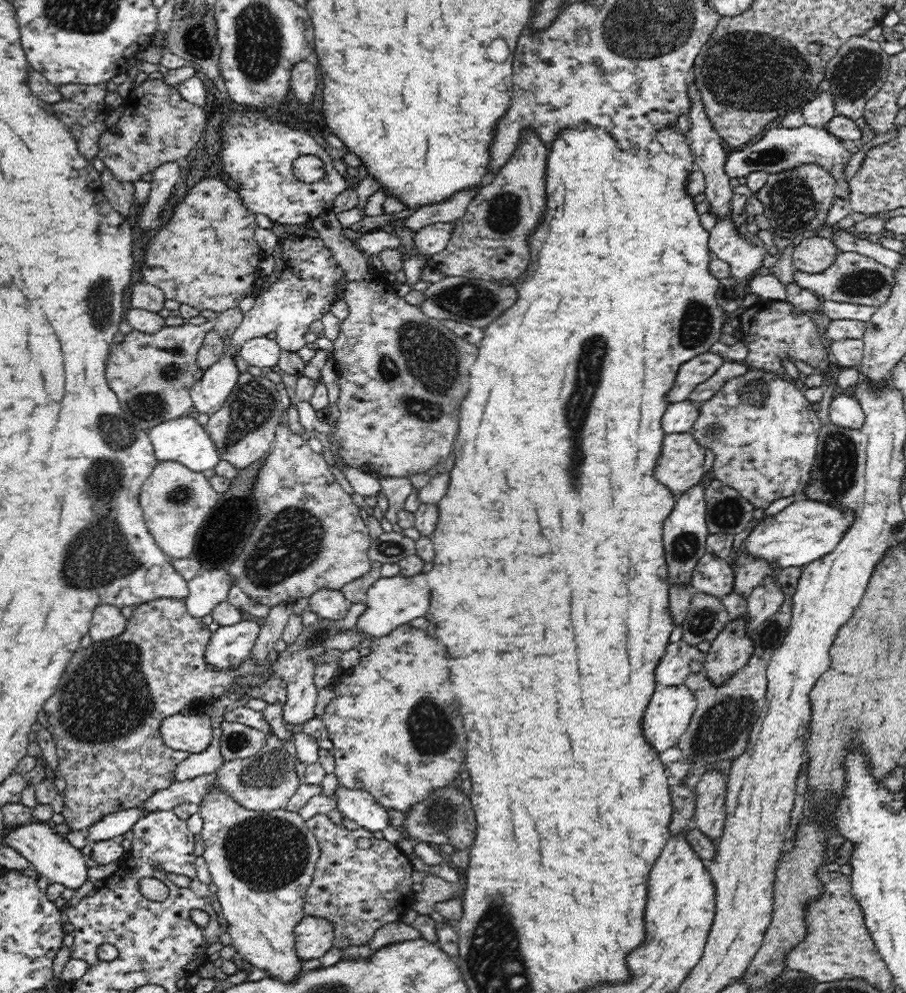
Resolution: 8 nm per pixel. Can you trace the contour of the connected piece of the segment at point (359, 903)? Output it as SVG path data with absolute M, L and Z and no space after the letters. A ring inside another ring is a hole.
M326 815L307 822L321 848L310 886L303 896L305 914L321 916L334 926L336 948L369 943L384 924L398 921L412 906L412 863L396 844L375 838L369 830L348 830L333 824ZM358 840L371 840L369 848L359 848Z

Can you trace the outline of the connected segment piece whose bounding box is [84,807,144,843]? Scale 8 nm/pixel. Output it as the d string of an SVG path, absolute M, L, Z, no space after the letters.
M140 807L128 810L122 809L102 816L102 818L98 818L94 824L90 824L84 830L85 842L95 843L112 839L119 840L128 830L132 830L132 826L143 816L144 811Z

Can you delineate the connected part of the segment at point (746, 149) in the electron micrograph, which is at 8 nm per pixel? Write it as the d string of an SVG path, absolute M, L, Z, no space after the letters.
M808 124L800 128L784 128L782 126L768 130L762 138L752 144L738 148L726 157L724 169L727 176L732 179L746 177L752 172L764 171L769 174L786 171L800 164L813 162L820 167L830 171L836 177L835 197L838 199L849 199L849 184L844 180L846 162L850 160L853 153L851 145L843 142L838 137L828 133L824 127L814 127Z

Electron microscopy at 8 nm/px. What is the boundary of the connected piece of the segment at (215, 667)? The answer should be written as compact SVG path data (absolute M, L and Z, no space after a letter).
M242 620L232 626L219 625L206 644L207 666L213 671L238 670L250 657L260 627L252 620Z

